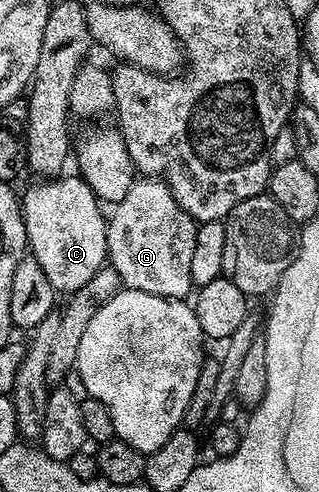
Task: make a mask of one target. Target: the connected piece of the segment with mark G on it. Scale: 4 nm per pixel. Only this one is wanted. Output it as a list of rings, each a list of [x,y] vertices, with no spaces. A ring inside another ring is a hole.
[[[160,178],[134,179],[127,198],[112,209],[107,220],[108,263],[119,274],[122,285],[131,290],[143,290],[143,294],[155,294],[168,300],[185,300],[194,291],[191,278],[191,258],[195,255],[195,238],[198,221],[193,220],[179,206],[173,191]]]

